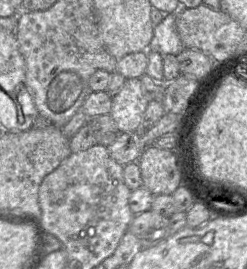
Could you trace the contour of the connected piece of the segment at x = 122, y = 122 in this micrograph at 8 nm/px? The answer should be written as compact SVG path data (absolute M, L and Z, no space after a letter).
M126 79L120 91L112 97L109 114L121 133L141 130L140 123L148 103L140 79Z

